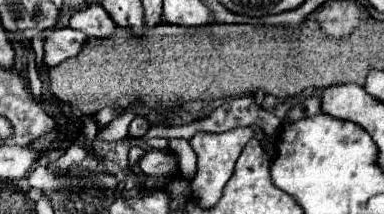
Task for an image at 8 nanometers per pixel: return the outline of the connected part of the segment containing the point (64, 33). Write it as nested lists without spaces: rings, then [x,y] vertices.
[[[69,27],[47,31],[45,41],[43,41],[45,65],[55,67],[65,59],[75,57],[79,53],[79,47],[83,47],[85,41],[87,41],[87,35],[83,35],[81,31],[71,31]]]

